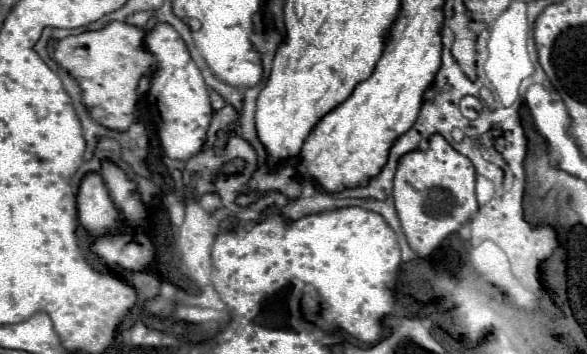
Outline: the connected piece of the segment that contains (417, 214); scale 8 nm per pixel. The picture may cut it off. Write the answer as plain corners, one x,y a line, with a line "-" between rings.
433,134
427,150
413,150
399,158
393,180
393,200
409,246
421,258
427,258
479,210
475,198
475,168
471,160
459,154
443,136

